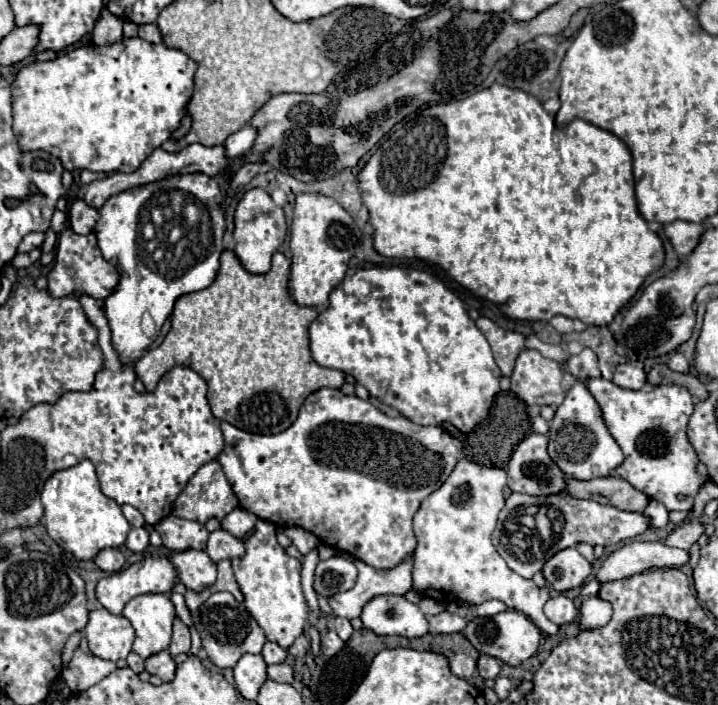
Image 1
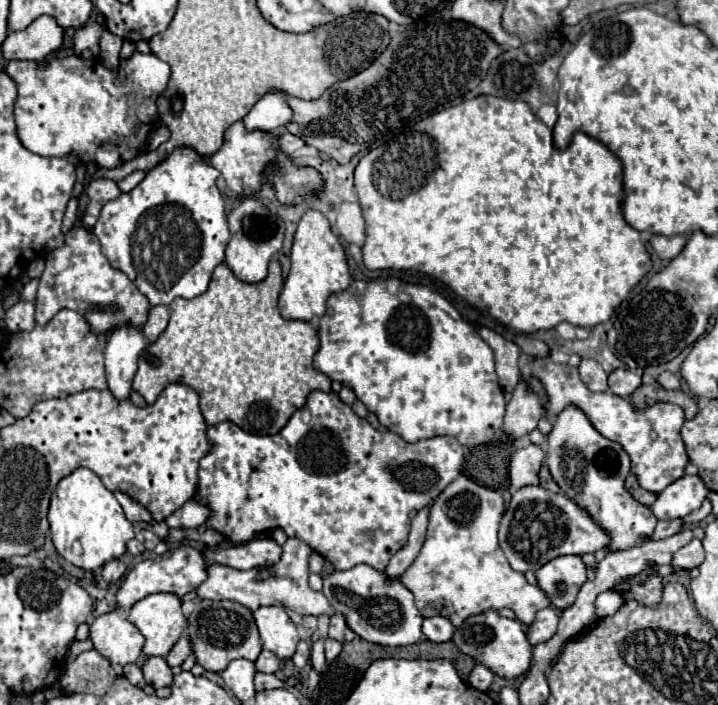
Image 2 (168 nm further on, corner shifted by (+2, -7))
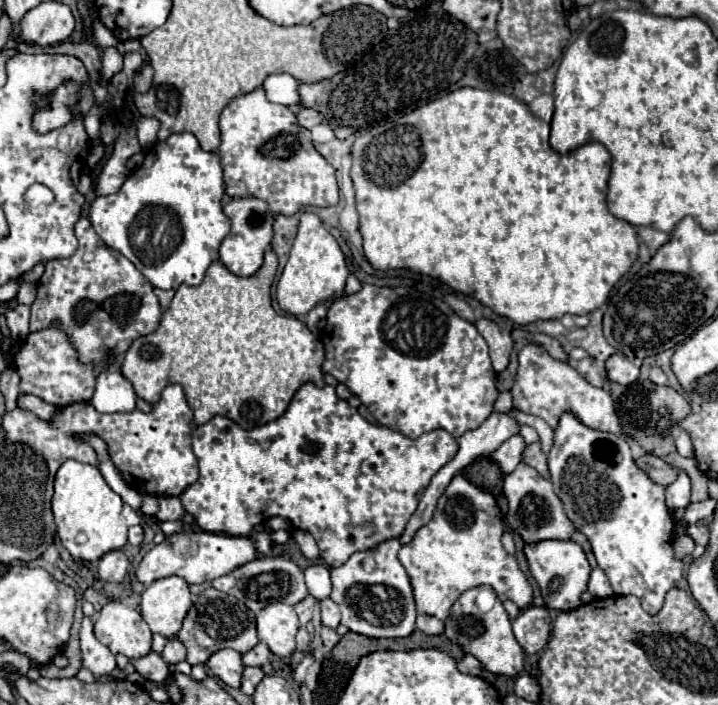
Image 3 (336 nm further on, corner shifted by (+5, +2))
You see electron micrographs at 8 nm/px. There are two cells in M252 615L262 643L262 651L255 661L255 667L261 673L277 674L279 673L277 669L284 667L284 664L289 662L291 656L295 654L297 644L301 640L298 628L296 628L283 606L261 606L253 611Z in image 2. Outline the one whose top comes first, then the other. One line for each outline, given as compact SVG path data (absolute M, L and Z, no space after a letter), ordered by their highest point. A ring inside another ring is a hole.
M261 606L252 615L258 627L262 649L273 652L283 664L289 662L301 638L285 608Z
M262 649L261 654L255 661L255 667L258 672L267 674L277 674L279 667L284 667L283 662L278 659L277 655L267 649Z

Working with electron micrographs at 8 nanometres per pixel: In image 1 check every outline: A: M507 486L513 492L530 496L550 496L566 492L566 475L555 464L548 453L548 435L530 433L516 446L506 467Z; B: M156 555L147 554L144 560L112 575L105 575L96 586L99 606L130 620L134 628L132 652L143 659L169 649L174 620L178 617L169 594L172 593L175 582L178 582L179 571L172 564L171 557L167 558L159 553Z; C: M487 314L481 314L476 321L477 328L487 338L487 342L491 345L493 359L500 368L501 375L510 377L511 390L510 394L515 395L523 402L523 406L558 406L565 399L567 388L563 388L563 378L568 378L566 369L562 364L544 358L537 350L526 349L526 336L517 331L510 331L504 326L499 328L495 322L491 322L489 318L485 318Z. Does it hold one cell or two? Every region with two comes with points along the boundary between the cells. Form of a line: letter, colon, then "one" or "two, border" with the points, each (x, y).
A: one
B: two, border (168, 594), (166, 592), (151, 592), (135, 595), (122, 608), (122, 614)
C: two, border (525, 349), (516, 357), (510, 377)

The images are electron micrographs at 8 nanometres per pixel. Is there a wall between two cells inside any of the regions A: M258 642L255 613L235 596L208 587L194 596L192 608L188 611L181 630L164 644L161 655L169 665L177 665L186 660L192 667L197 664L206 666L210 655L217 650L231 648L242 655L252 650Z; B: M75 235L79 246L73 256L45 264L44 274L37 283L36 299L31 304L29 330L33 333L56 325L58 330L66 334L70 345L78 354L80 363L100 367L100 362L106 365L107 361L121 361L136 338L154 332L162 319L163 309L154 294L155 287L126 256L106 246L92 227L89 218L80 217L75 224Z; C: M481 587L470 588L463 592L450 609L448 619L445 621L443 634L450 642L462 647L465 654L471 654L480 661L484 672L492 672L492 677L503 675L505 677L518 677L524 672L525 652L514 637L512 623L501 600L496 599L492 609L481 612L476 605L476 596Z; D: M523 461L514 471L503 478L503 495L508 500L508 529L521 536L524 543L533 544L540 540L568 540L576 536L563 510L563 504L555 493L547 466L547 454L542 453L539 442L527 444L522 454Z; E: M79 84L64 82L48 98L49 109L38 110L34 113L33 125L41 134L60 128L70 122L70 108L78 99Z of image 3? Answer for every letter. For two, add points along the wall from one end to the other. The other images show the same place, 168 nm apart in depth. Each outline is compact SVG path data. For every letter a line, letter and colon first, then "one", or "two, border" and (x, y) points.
A: two, border (173, 638), (175, 637), (185, 647), (185, 659)
B: one
C: one
D: two, border (522, 461), (533, 467), (543, 477), (550, 479)
E: one

